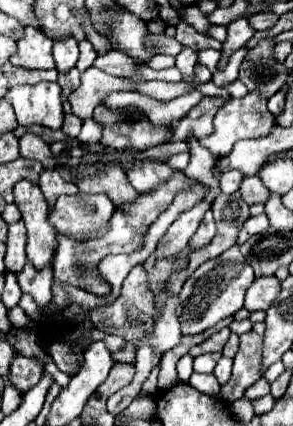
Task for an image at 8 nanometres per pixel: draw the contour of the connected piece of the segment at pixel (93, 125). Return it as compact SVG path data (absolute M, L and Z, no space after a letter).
M85 120L83 122L83 128L77 136L83 144L95 144L101 140L101 126L95 122L95 120Z

